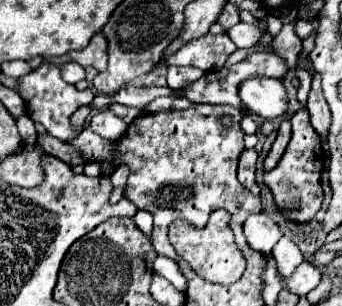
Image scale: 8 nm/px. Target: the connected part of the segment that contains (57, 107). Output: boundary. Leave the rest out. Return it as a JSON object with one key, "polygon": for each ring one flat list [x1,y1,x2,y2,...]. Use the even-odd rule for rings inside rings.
{"polygon":[[42,63,42,67,20,77,20,95,26,103,30,119,42,123,46,127,46,131,60,141,72,141,74,137,78,137,78,131,70,123,70,117,76,109,80,109,82,105,88,105,94,99,94,93,90,89,78,91,74,85,68,85,60,77,60,69,52,63]]}

